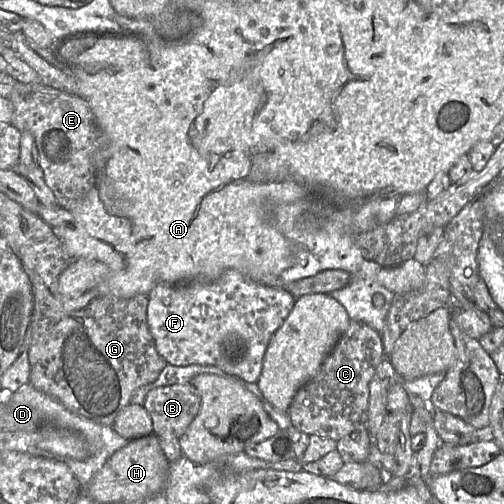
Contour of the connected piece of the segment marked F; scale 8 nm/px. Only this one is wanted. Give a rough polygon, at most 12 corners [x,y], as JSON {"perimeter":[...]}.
{"perimeter":[[235,269],[159,283],[148,327],[168,364],[254,384],[296,300]]}

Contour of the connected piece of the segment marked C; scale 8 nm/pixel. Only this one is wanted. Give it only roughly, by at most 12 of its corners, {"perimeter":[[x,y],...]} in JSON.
{"perimeter":[[352,321],[288,414],[337,442],[367,428],[381,335]]}

